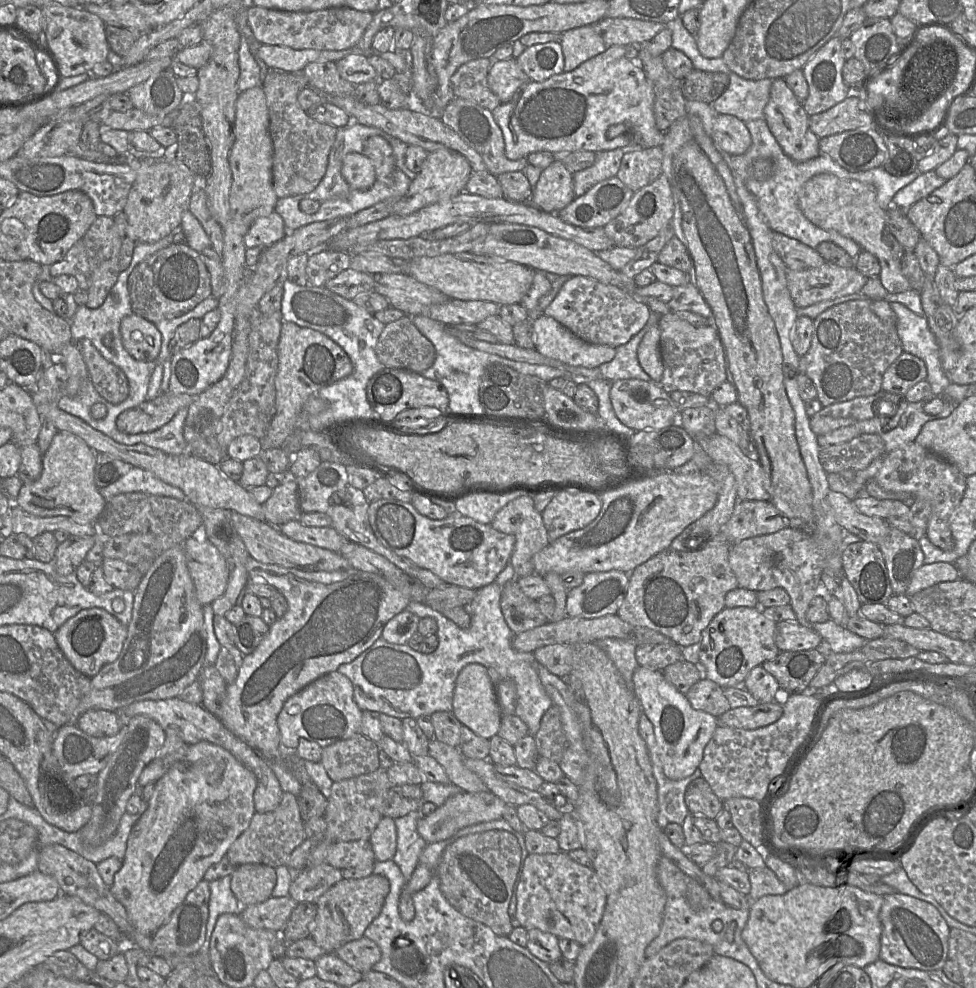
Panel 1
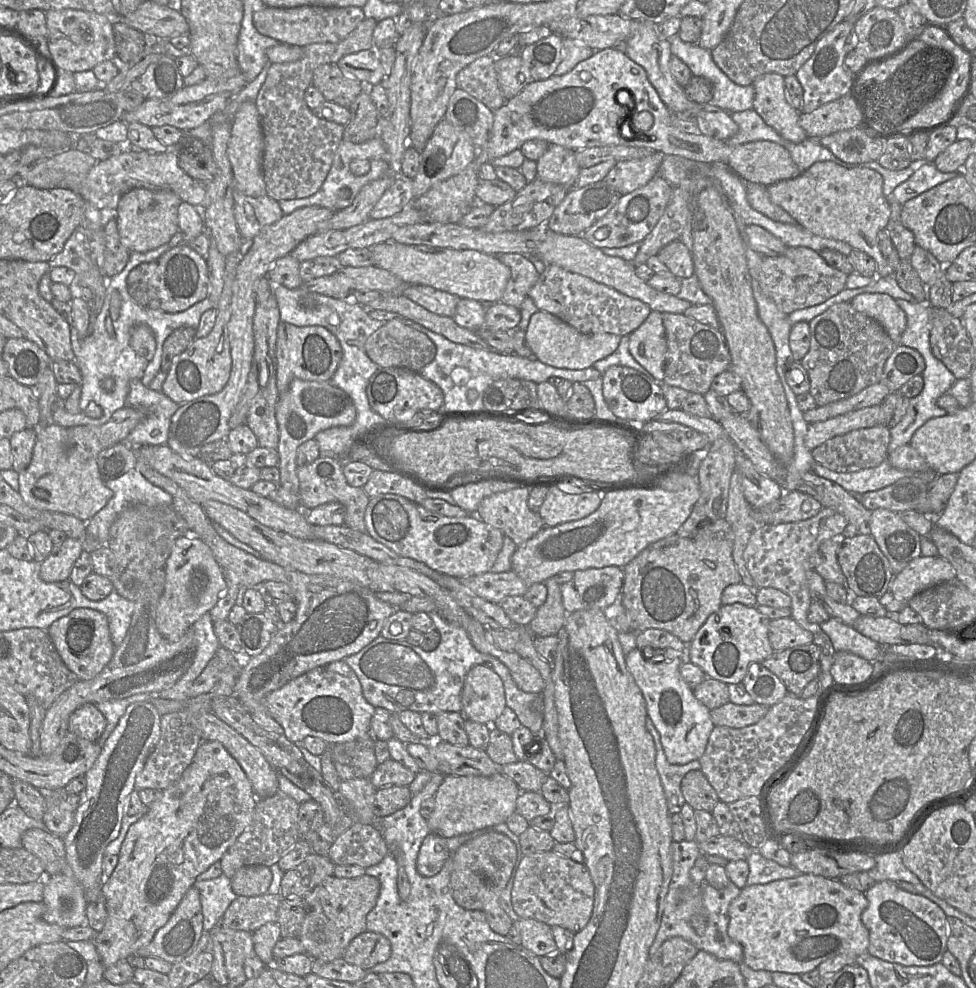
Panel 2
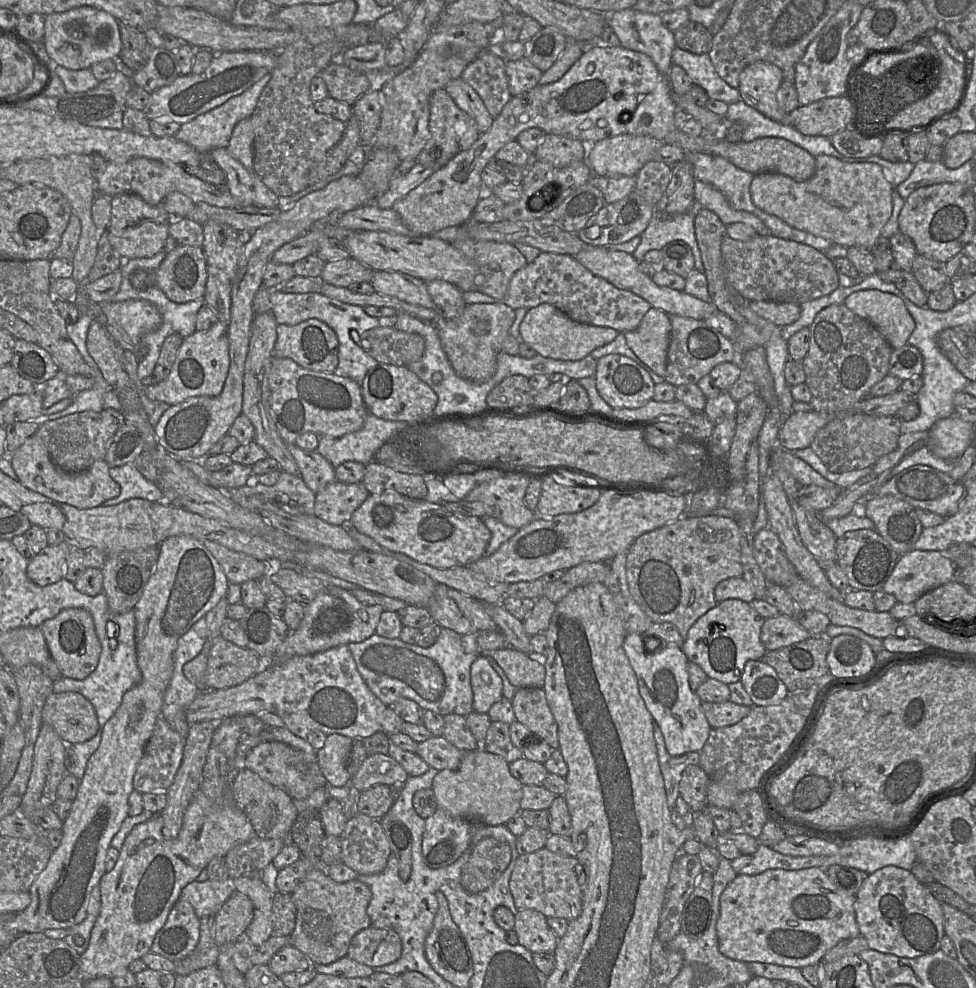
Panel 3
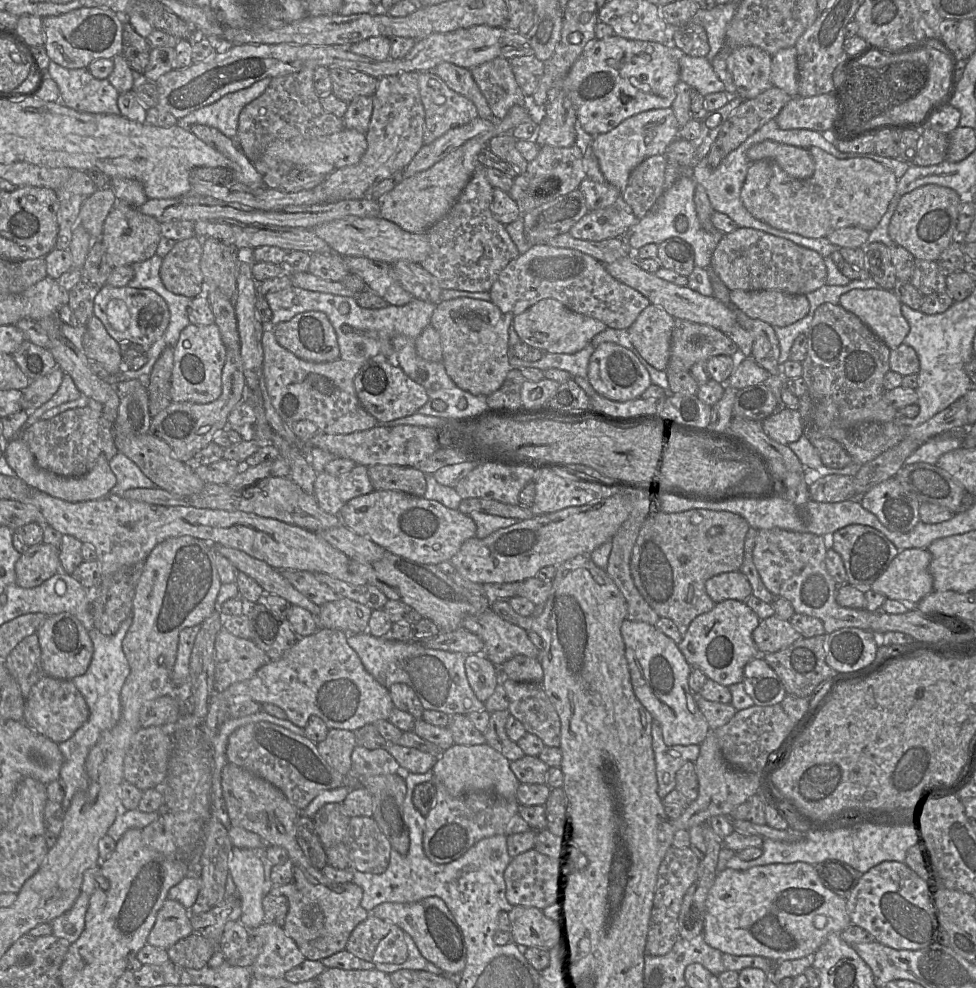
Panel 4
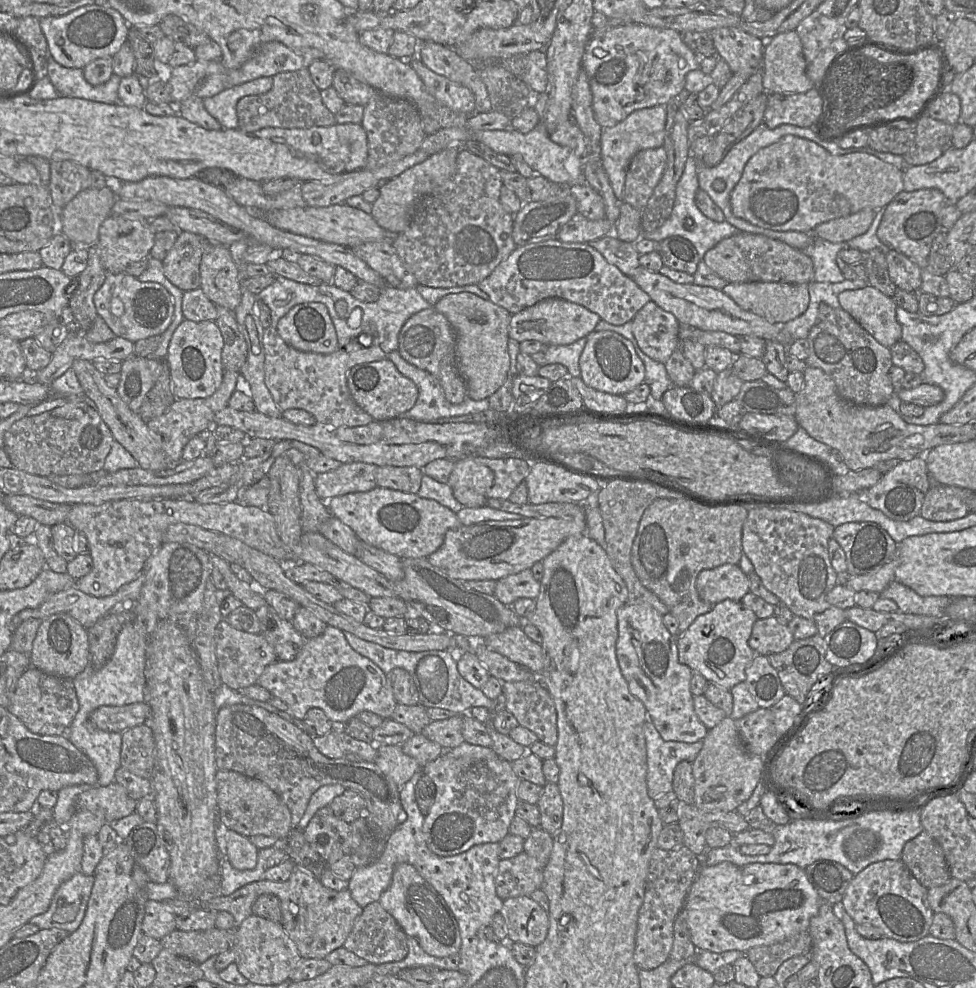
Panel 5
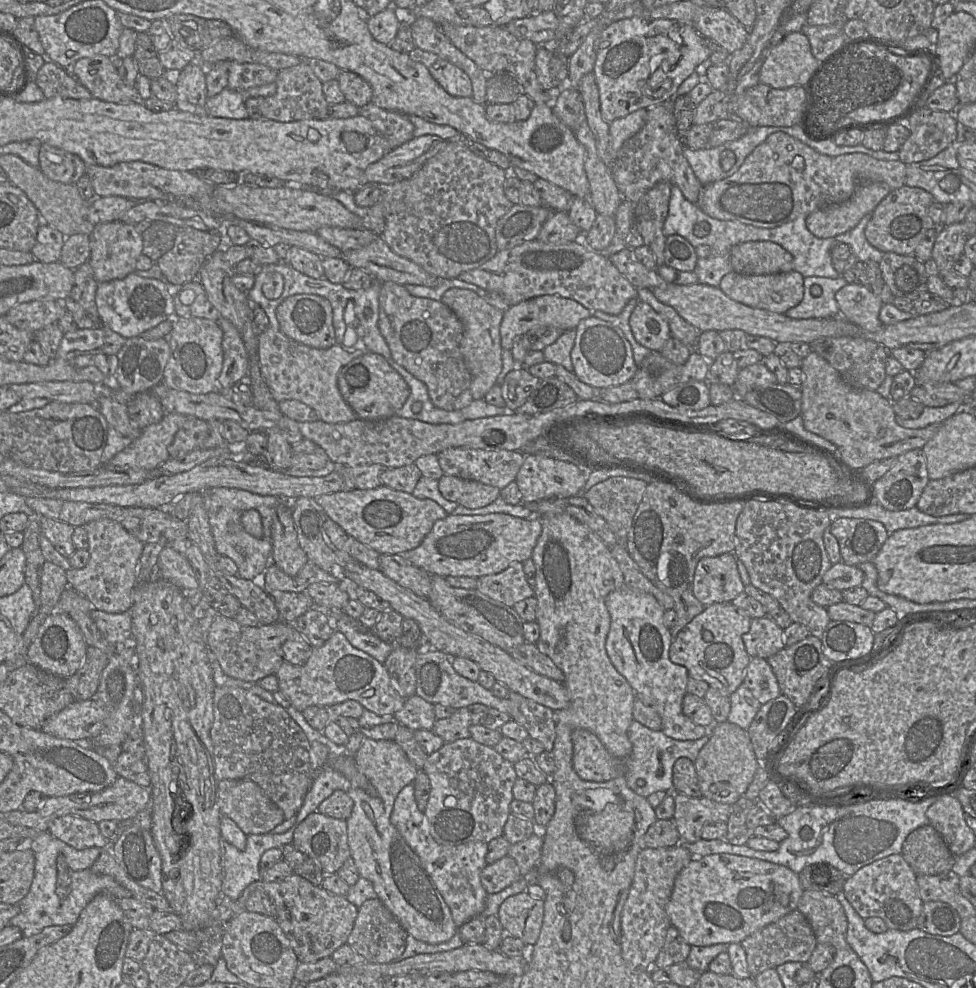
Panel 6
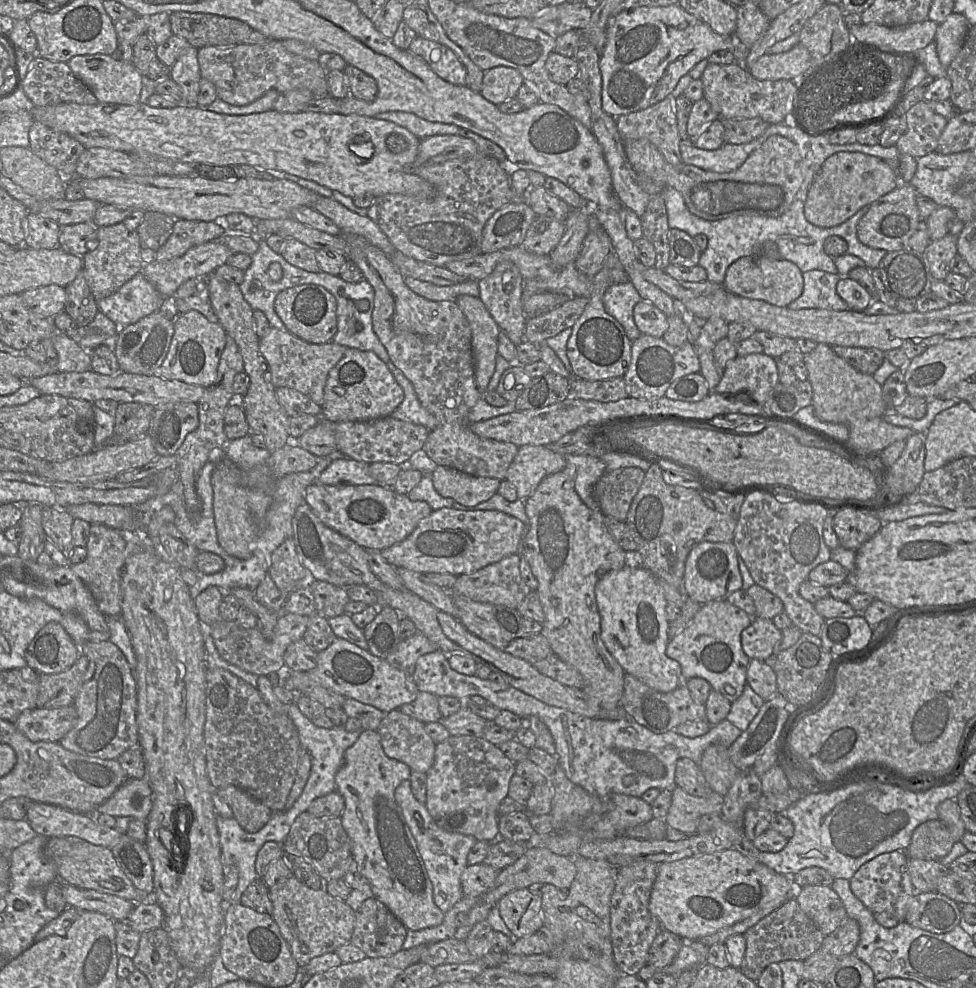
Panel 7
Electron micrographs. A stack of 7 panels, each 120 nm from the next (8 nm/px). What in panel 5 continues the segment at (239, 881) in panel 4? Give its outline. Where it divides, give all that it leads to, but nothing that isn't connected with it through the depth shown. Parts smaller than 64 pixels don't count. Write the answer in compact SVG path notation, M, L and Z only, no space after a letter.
M221 828L221 841L226 847L226 857L238 870L252 870L257 864L258 850L248 837Z

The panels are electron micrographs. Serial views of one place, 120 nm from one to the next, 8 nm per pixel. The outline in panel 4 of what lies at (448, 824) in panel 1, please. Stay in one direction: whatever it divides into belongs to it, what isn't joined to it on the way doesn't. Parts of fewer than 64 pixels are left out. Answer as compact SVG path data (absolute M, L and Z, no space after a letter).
M487 743L472 746L452 745L442 752L432 771L434 779L441 782L453 796L486 791L506 799L513 799L516 798L520 784L510 768L510 761Z

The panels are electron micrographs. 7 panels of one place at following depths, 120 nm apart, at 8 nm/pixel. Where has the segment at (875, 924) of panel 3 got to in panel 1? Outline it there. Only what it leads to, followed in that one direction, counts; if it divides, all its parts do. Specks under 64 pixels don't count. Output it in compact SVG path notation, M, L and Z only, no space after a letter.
M901 893L883 896L879 918L882 924L879 960L901 968L941 970L948 960L950 927L931 904Z

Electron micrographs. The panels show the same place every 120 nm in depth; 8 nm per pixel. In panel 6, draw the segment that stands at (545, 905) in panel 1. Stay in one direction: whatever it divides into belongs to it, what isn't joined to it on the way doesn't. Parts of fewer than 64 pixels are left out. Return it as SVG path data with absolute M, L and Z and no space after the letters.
M510 856L487 864L481 872L481 884L488 894L498 893L522 876L516 861Z

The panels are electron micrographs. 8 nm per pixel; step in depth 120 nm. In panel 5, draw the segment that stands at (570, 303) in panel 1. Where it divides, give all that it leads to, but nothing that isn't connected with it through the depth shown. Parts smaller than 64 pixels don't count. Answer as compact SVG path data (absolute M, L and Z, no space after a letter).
M557 239L516 247L477 286L488 294L490 301L505 308L512 315L543 299L556 297L579 304L612 325L623 325L632 321L636 313L651 300L650 296L631 277L610 264L599 251L588 243L564 243Z

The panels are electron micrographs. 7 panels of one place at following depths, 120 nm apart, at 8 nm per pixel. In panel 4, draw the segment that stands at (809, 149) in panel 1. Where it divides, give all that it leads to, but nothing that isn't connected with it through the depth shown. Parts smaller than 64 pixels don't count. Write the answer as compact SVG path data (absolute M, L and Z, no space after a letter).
M741 46L727 57L735 93L743 100L757 97L771 88L772 56L756 46Z

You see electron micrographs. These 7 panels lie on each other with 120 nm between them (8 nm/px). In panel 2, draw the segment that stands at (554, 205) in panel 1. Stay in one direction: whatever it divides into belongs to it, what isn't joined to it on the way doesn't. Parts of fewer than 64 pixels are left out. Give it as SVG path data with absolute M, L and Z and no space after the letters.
M550 144L537 161L538 179L568 190L576 185L580 170L575 151L556 144Z

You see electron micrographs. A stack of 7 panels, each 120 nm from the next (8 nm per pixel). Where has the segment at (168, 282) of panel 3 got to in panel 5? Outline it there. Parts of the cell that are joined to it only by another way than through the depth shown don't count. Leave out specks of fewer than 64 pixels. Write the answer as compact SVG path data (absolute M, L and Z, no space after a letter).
M179 231L177 239L162 261L164 276L177 288L182 291L190 291L200 288L200 262L204 252L212 245L205 237Z

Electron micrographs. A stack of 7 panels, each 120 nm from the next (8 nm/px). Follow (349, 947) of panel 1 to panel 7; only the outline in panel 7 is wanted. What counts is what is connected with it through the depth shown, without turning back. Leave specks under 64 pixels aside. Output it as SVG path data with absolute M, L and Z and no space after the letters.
M369 898L355 911L354 930L350 943L361 949L367 957L387 957L403 949L407 930L382 902L376 898Z

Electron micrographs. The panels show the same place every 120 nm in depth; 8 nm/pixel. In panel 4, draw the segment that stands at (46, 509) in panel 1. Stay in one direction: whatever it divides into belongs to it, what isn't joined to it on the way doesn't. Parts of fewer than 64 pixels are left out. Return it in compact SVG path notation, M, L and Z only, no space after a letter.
M15 437L8 441L4 447L4 455L17 477L24 481L30 488L67 502L80 503L103 499L110 494L117 482L115 475L110 469L109 461L104 456L99 457L94 468L86 475L81 477L62 477L40 468L36 464L29 446L20 437Z

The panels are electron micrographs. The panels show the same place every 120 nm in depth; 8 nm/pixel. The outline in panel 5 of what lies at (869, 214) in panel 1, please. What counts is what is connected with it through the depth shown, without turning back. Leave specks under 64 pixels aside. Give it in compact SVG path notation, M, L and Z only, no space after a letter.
M785 135L760 149L745 165L730 195L733 214L753 225L775 231L812 233L823 222L865 208L885 208L903 190L904 169L868 154L832 155L805 138Z

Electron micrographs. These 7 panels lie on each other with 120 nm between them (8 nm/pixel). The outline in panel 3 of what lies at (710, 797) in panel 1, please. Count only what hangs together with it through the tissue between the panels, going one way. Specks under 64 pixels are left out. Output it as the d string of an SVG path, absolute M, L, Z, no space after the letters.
M689 765L683 771L679 793L693 811L707 809L708 782L709 777L699 765Z

